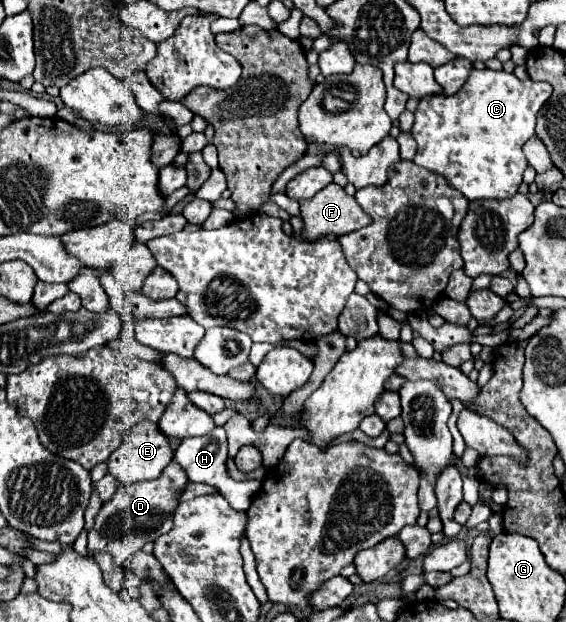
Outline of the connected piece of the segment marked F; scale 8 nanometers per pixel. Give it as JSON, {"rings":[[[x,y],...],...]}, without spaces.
{"rings":[[[329,183],[315,197],[299,201],[301,219],[305,223],[303,235],[313,241],[321,235],[345,235],[371,223],[371,217],[357,205],[355,197],[347,195],[337,183]]]}

